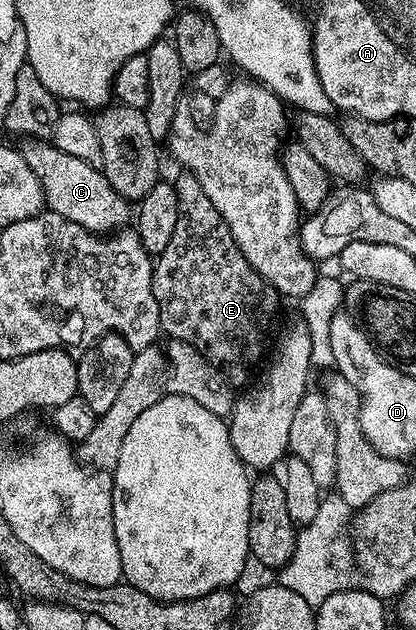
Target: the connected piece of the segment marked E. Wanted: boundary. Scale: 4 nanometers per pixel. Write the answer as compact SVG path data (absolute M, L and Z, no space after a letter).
M182 173L179 179L173 180L173 185L178 202L176 229L172 232L172 241L168 241L168 245L156 256L152 277L152 293L160 309L162 331L168 333L170 339L182 339L192 345L209 363L223 368L250 363L262 351L262 338L278 307L279 296L243 257L224 217L208 201L196 177Z

